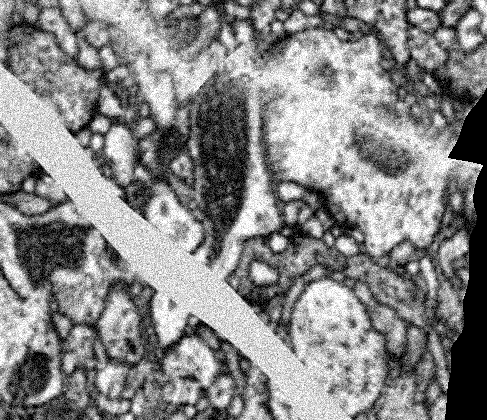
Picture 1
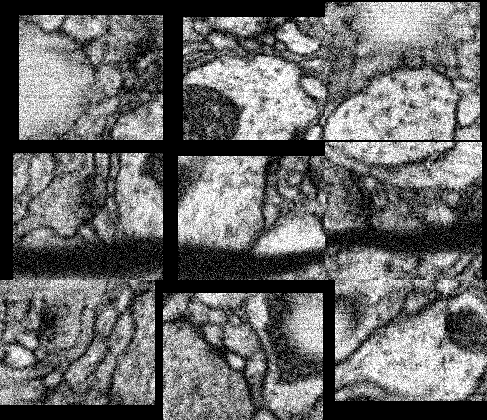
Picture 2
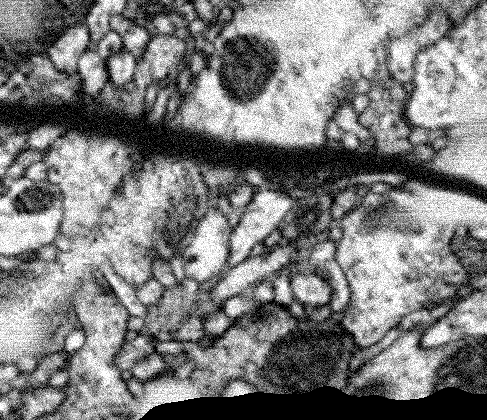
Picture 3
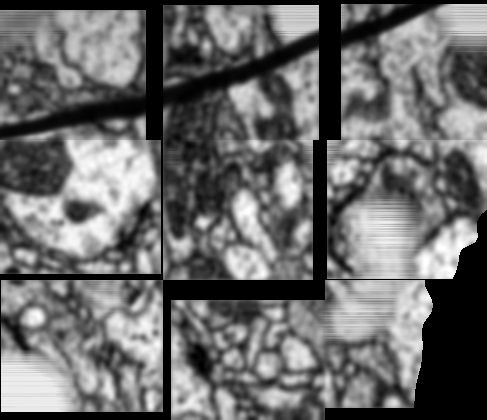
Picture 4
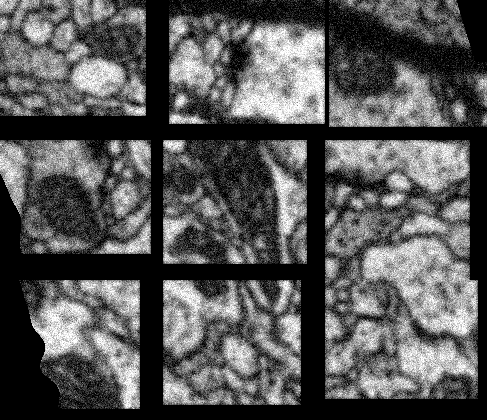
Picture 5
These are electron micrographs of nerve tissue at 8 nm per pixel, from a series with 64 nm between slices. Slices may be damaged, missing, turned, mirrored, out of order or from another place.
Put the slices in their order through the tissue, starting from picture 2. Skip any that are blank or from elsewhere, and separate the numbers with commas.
2, 1, 4, 5, 3

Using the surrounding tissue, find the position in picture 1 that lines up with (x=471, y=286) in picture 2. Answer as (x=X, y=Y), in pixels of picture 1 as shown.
(x=63, y=385)

